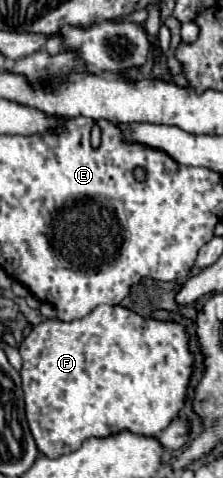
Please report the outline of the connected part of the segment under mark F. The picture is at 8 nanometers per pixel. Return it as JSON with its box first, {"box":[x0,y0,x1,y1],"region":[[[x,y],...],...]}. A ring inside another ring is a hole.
{"box":[19,306,195,458],"region":[[[97,306],[93,312],[89,312],[87,316],[79,318],[79,320],[71,320],[71,322],[63,322],[63,320],[45,320],[41,324],[37,324],[31,334],[21,342],[19,346],[21,358],[23,358],[23,368],[21,368],[21,378],[23,378],[23,392],[25,392],[25,412],[27,412],[27,422],[31,428],[31,434],[37,442],[37,448],[41,454],[45,454],[47,458],[59,458],[63,454],[75,452],[81,448],[81,444],[91,438],[91,436],[111,436],[117,434],[121,430],[131,430],[135,434],[143,434],[143,436],[157,436],[161,430],[165,430],[169,426],[169,422],[173,420],[173,416],[179,414],[179,410],[185,404],[185,394],[187,394],[187,386],[191,380],[191,374],[195,370],[195,356],[189,350],[189,336],[183,328],[183,324],[175,322],[175,320],[155,320],[155,318],[143,318],[137,312],[123,308],[123,306]]]}

